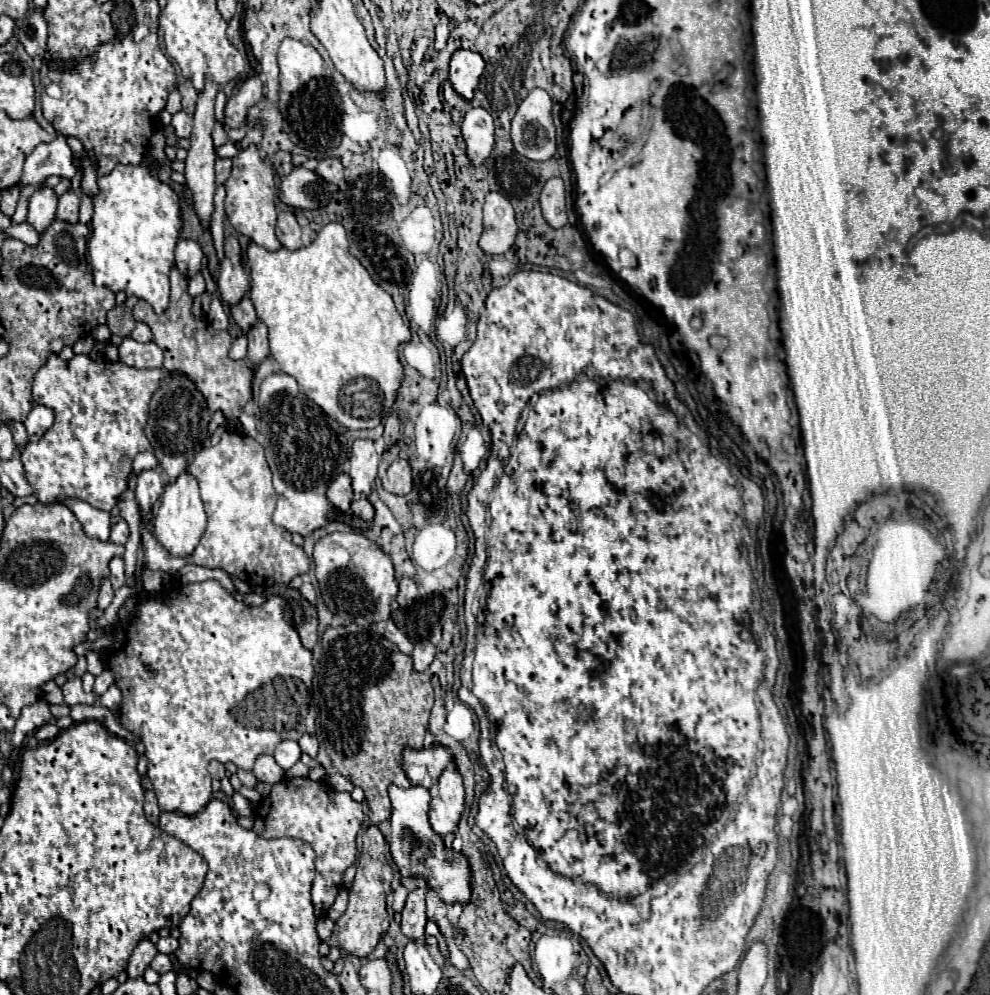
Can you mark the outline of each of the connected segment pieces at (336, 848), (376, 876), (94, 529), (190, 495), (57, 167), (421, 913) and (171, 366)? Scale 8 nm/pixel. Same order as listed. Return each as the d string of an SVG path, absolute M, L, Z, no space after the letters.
M285 778L273 786L269 796L257 804L253 830L263 838L301 838L311 844L317 858L317 876L313 882L313 906L315 914L321 918L327 914L329 906L341 886L343 872L355 862L357 848L355 836L363 822L363 806L351 798L349 792L335 792L325 782L313 782L311 778Z
M369 826L363 834L363 850L357 860L357 876L349 890L349 906L343 912L343 916L335 922L339 944L349 954L365 958L373 948L379 944L379 940L387 934L389 918L385 908L385 898L391 893L391 883L394 873L385 860L385 838L377 826Z
M69 498L63 504L73 510L73 514L83 524L83 530L87 536L97 538L97 540L109 540L109 532L111 532L111 524L113 524L109 512L97 510L97 508L89 506L87 502L81 502L75 498Z
M183 472L173 484L165 486L165 492L161 496L161 506L155 516L155 536L171 556L183 558L193 554L193 550L199 544L199 538L205 532L205 526L207 526L207 516L203 510L203 502L199 498L199 486L191 474Z
M59 134L53 142L39 144L27 156L19 186L27 186L27 184L37 186L53 174L57 174L61 178L73 178L75 172L77 172L77 168L73 164L73 152L67 144L67 138Z
M415 888L407 896L407 904L401 918L401 930L411 940L421 940L425 936L425 890Z
M171 268L171 304L163 314L155 314L151 304L139 300L133 308L133 316L137 322L145 322L153 332L153 342L163 350L163 366L169 372L187 374L205 396L211 412L221 410L225 418L239 418L241 408L251 400L251 378L253 370L245 364L245 360L231 360L229 348L233 338L229 332L215 330L209 322L195 320L191 314L193 298L187 292L187 280L179 274L179 270Z

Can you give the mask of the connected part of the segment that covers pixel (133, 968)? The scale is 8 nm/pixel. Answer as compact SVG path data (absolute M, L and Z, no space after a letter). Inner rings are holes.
M149 938L141 940L141 944L137 944L137 948L133 950L133 954L131 954L131 958L129 958L129 964L127 964L127 974L129 974L129 978L139 978L139 976L143 976L145 968L151 964L151 960L153 960L155 956L157 956L155 944L153 944Z

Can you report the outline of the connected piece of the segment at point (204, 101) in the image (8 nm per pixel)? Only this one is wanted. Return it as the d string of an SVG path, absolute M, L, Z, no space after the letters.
M213 82L205 84L205 90L199 94L197 100L197 110L195 110L195 122L193 122L193 134L191 134L191 146L187 150L187 160L185 160L185 178L187 178L187 186L191 190L193 196L193 204L195 204L195 212L201 220L201 224L205 228L209 228L211 224L211 214L213 214L213 194L215 194L215 148L211 142L211 130L215 124L215 114L213 114L213 104L215 104L215 96L219 92L219 86Z

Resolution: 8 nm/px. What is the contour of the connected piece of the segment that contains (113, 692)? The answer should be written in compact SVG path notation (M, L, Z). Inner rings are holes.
M111 684L109 690L99 698L99 704L113 710L117 714L117 708L119 708L119 702L121 702L121 692L117 688L117 684Z

